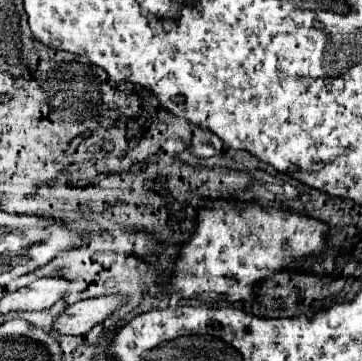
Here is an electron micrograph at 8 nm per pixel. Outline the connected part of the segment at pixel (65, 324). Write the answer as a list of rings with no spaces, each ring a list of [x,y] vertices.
[[[113,295],[67,305],[65,311],[53,321],[53,329],[61,335],[85,335],[91,327],[101,323],[109,313],[117,309],[117,305],[123,305],[127,299],[129,297],[125,295]]]

